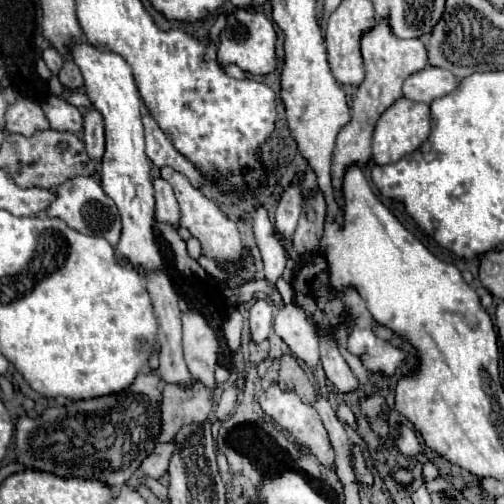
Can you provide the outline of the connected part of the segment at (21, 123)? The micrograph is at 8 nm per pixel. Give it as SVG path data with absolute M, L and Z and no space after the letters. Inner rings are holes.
M19 99L17 103L13 103L7 109L5 121L7 121L9 133L19 133L25 137L31 137L37 131L49 129L49 121L47 121L41 105L31 99Z

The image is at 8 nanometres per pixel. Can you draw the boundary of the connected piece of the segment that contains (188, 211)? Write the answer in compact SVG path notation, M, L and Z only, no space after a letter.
M163 167L161 177L173 185L180 209L180 226L185 227L193 237L199 239L203 255L207 255L209 259L213 259L217 263L235 263L235 261L239 261L239 257L243 253L243 243L241 243L241 235L237 231L237 225L229 217L225 217L213 201L209 201L199 189L195 189L185 175L177 173L171 167Z

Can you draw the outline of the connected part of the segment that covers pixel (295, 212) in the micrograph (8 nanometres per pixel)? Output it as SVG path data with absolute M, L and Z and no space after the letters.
M295 179L293 185L281 195L275 211L275 229L281 241L289 241L293 237L293 231L301 215L301 207L303 207L303 199L299 191L299 179Z

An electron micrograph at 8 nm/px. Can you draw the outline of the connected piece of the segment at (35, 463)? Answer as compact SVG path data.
M141 373L135 383L119 395L49 407L35 419L19 417L15 431L17 461L33 469L53 471L61 477L101 479L109 483L113 495L117 495L157 441L161 429L159 401L159 375Z

